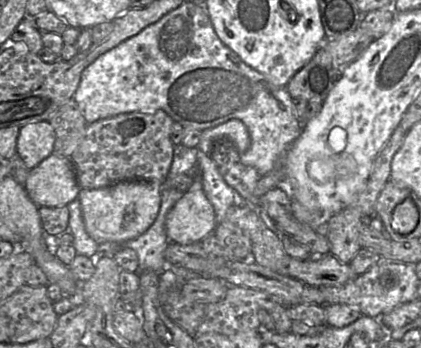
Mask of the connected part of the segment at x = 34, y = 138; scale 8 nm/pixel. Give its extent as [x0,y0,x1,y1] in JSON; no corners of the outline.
[16,121,55,169]

